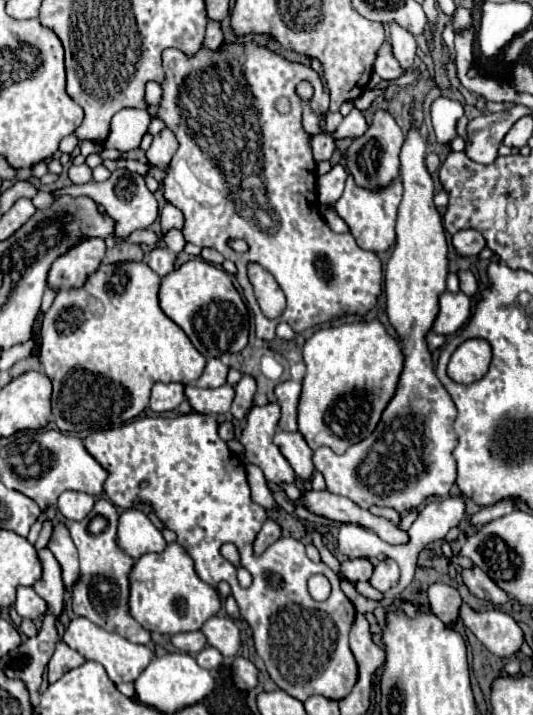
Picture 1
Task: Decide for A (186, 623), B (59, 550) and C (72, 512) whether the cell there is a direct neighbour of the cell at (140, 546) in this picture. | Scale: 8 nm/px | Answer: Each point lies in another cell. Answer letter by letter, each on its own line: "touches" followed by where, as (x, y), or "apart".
A: touches (152, 552)
B: apart
C: apart

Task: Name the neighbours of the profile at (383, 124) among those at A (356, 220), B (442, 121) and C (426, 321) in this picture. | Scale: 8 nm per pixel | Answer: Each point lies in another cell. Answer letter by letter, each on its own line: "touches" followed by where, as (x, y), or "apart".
A: touches (368, 188)
B: apart
C: touches (399, 157)

